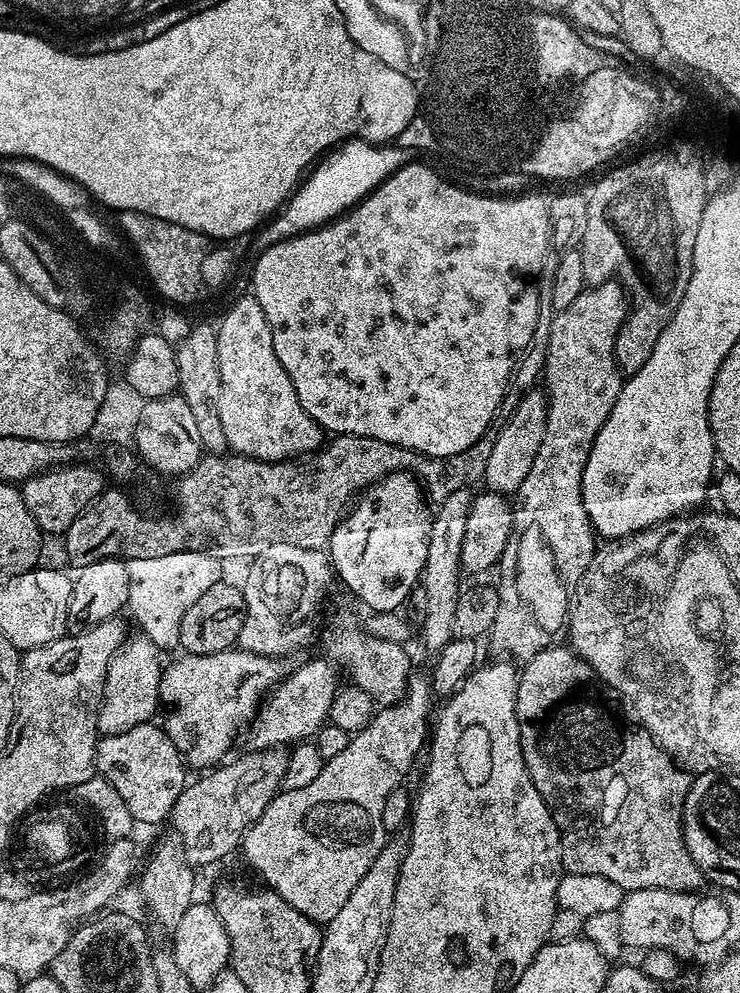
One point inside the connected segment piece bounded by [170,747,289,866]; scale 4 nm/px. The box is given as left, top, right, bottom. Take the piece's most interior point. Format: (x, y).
(211, 814)

